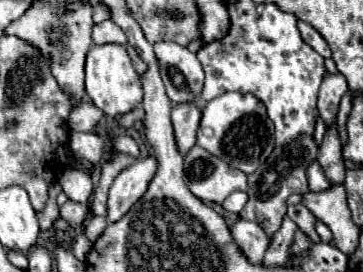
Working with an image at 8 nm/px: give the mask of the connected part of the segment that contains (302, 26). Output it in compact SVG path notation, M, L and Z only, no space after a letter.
M298 21L298 31L300 31L304 43L308 43L318 55L322 55L322 57L330 57L330 49L328 49L326 41L320 37L320 33L318 33L314 27L306 25L304 21Z

